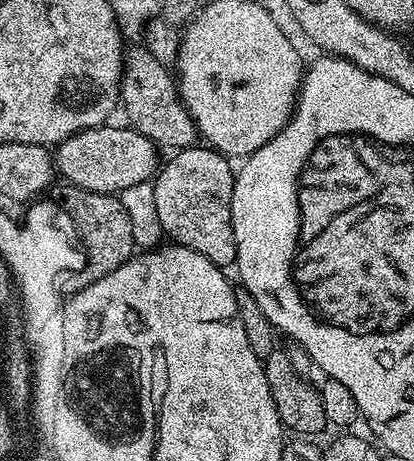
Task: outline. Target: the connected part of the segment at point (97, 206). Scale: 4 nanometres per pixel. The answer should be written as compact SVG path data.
M74 187L67 192L64 210L73 216L73 223L84 233L91 253L89 279L83 283L88 285L109 275L109 271L117 271L117 267L121 267L121 263L125 263L136 252L133 223L129 223L129 215L116 194L85 192Z

